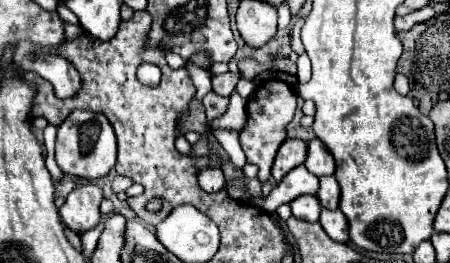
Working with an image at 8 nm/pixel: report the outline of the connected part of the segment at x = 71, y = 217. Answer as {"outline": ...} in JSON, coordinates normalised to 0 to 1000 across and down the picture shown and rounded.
{"outline":[[[204,692],[173,700],[138,776],[133,821],[164,882],[182,890],[218,852],[222,768],[227,768],[227,722],[213,700]]]}

